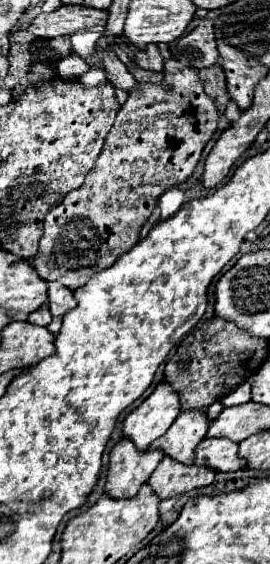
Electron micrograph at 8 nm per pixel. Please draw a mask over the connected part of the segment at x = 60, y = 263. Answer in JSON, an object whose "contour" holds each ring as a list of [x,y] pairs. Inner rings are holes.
{"contour":[[[185,67],[185,71],[177,71],[173,79],[177,79],[177,87],[173,87],[173,91],[177,91],[177,95],[173,95],[173,99],[177,99],[177,115],[173,115],[169,127],[161,131],[161,147],[153,151],[153,159],[149,159],[141,171],[121,175],[121,179],[97,179],[97,175],[87,175],[77,191],[65,195],[63,203],[47,213],[39,253],[31,259],[41,279],[59,281],[71,291],[83,287],[91,275],[111,267],[139,241],[141,227],[149,219],[159,197],[191,177],[203,147],[217,131],[219,113],[213,99],[205,95],[197,71]]]}

